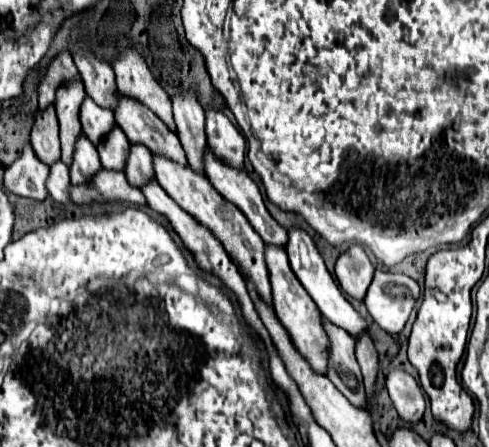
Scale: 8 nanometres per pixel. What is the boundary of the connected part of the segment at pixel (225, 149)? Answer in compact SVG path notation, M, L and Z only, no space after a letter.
M213 107L205 111L205 133L207 143L211 143L211 147L223 155L223 159L231 159L235 167L243 167L245 137L235 129L223 111Z

